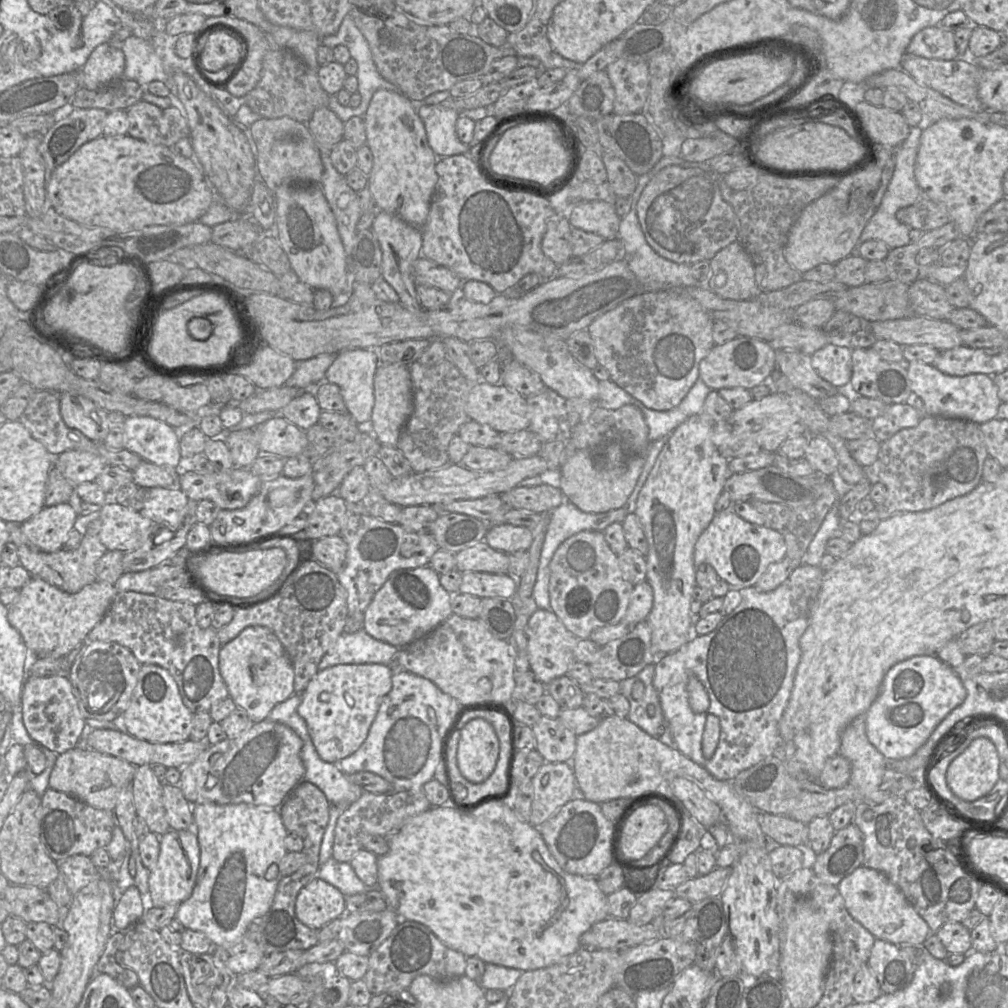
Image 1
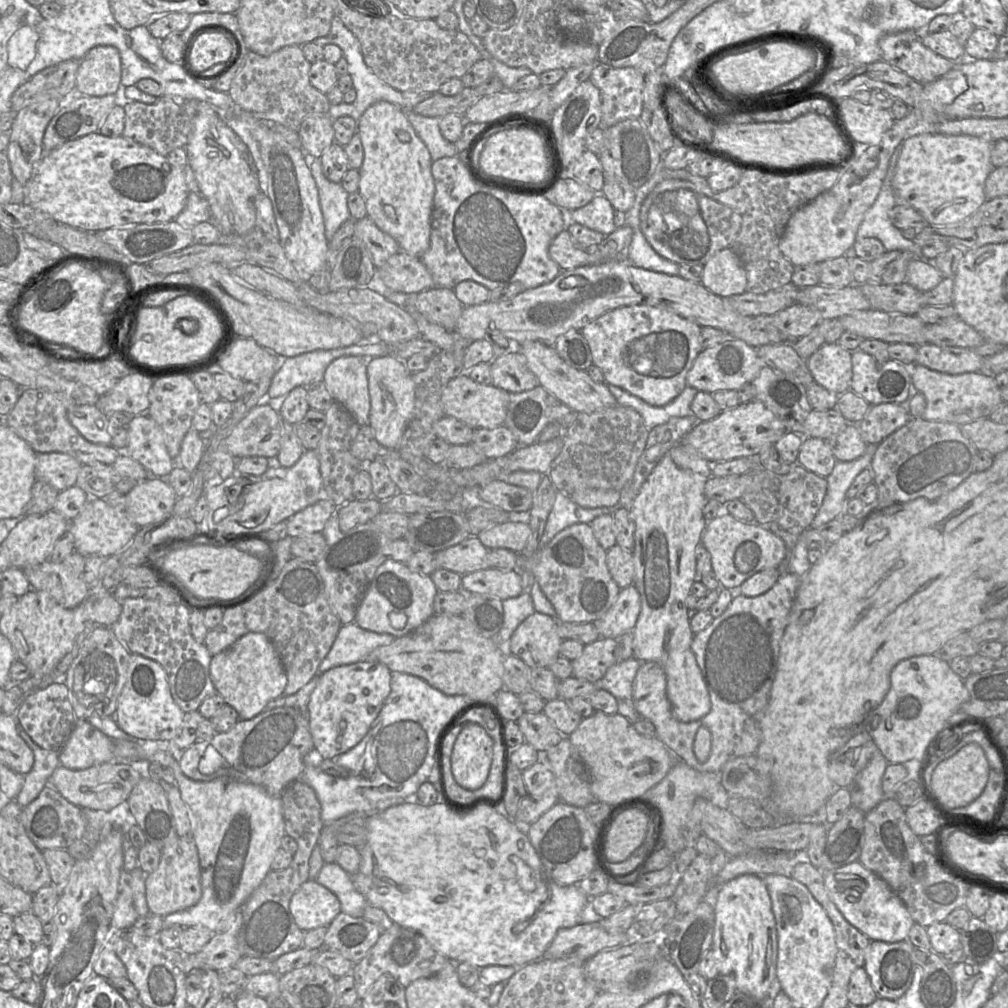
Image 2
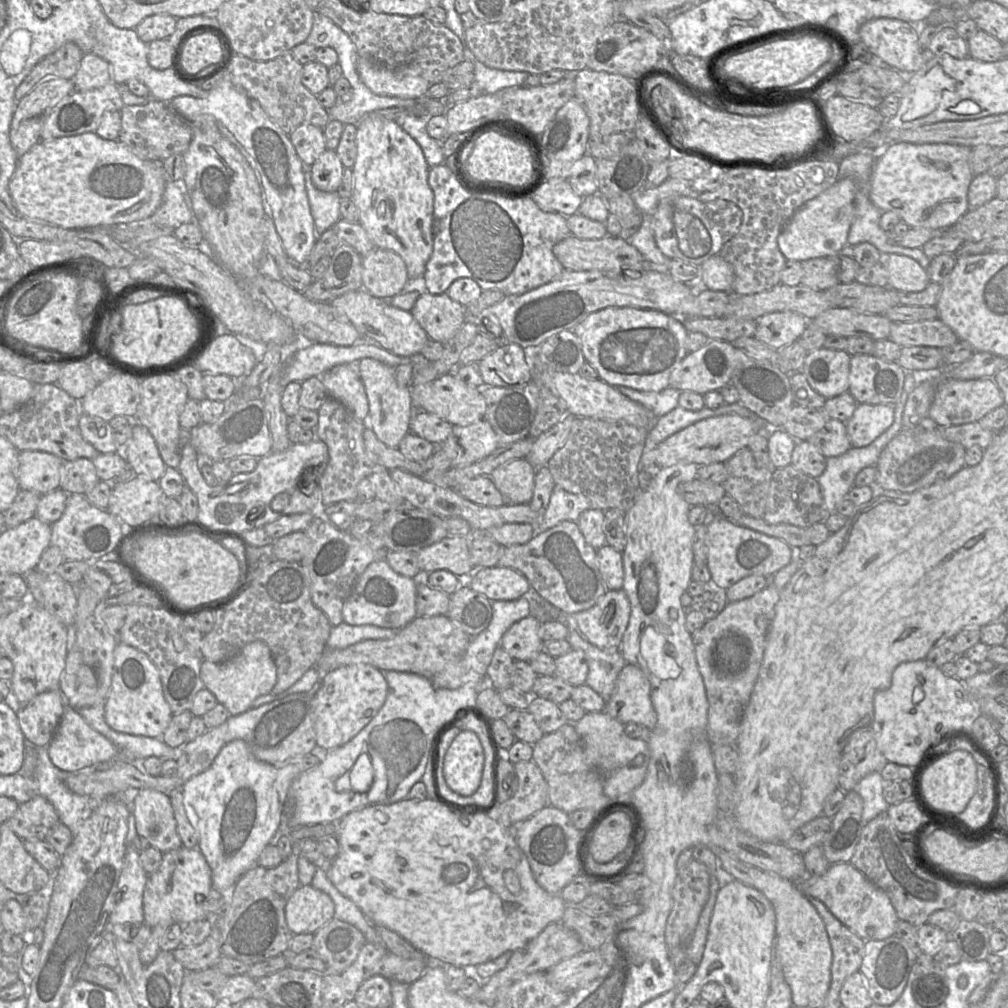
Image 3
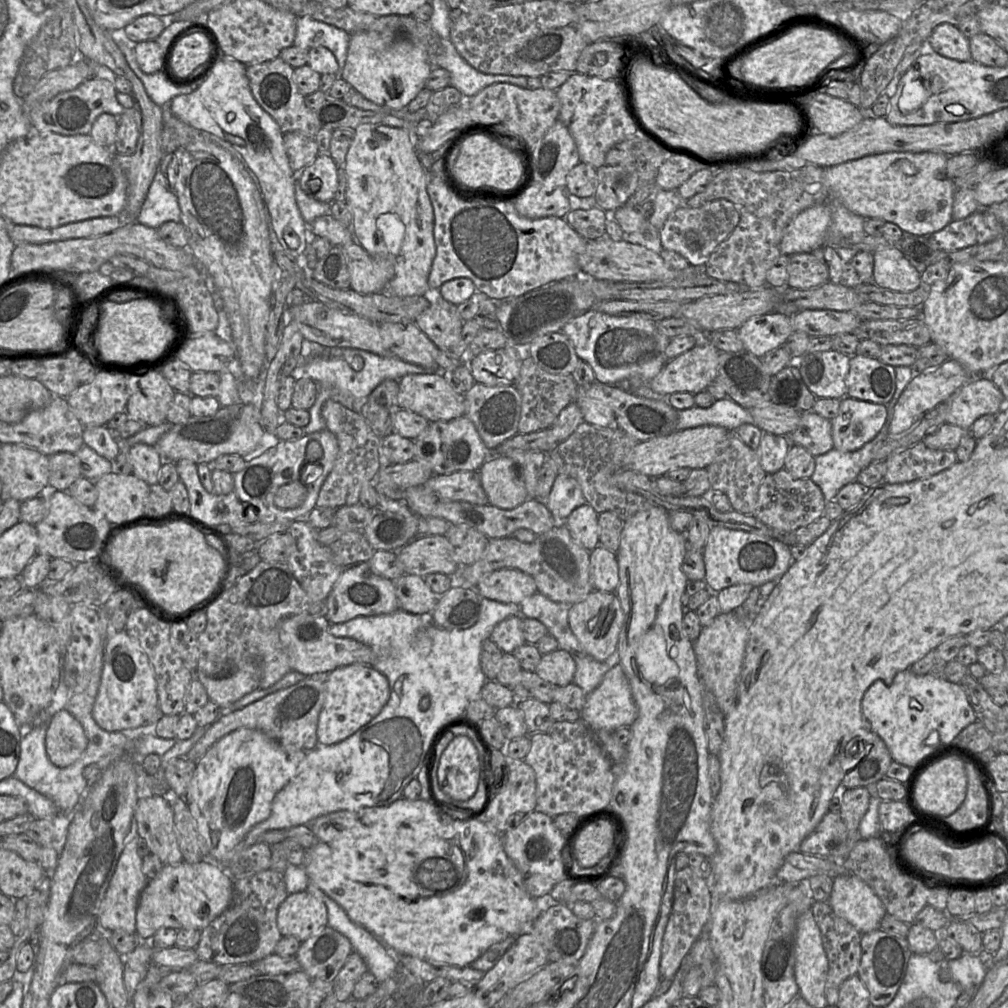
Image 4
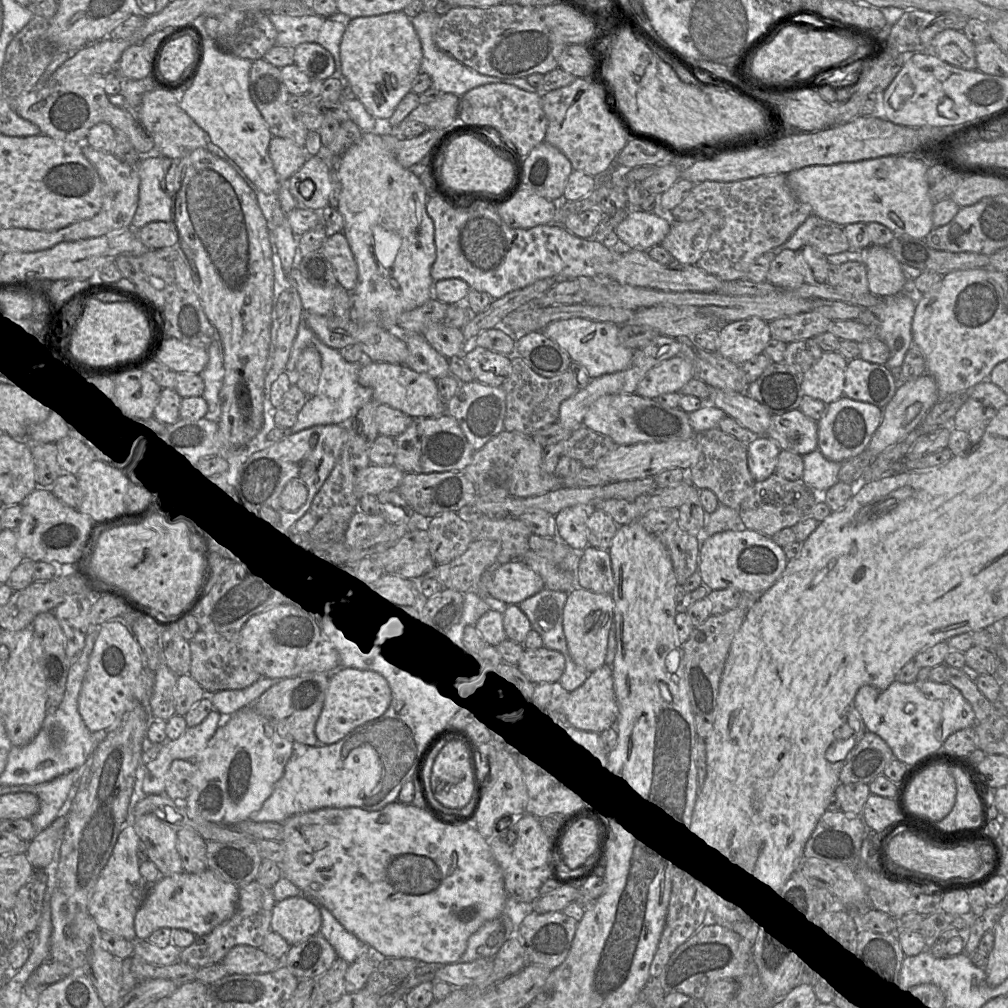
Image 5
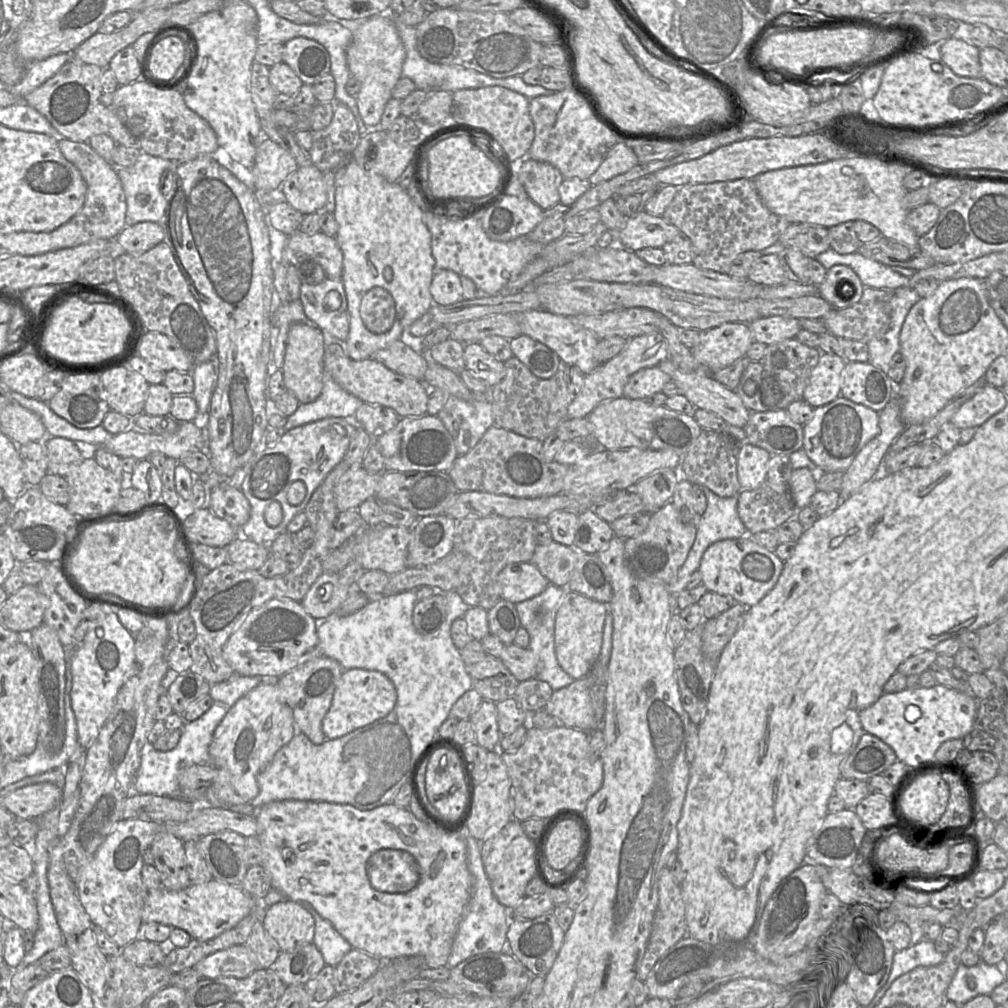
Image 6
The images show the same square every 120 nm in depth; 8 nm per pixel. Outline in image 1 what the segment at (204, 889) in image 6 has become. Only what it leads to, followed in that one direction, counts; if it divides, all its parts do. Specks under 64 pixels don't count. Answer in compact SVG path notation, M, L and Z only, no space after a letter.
M169 830L160 837L158 861L149 873L150 904L154 908L180 905L189 899L196 885L200 866L200 846L193 830Z

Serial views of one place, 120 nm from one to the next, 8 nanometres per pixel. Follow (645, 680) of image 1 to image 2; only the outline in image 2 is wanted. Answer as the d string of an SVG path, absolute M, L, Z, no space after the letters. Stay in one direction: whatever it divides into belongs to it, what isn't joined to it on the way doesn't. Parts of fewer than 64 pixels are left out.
M632 657L618 664L615 664L606 671L603 678L595 682L595 685L597 689L606 690L615 697L618 704L617 713L623 715L631 723L633 723L635 730L639 734L646 737L656 737L655 726L649 720L641 718L641 716L636 711L633 703L632 685L641 663L642 663L641 661Z

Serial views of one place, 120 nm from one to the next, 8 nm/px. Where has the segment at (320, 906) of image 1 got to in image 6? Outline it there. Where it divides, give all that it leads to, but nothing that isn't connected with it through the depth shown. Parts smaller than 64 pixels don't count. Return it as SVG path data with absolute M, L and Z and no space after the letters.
M284 900L266 908L262 923L266 932L277 942L281 952L291 952L296 948L312 943L315 920L302 904Z

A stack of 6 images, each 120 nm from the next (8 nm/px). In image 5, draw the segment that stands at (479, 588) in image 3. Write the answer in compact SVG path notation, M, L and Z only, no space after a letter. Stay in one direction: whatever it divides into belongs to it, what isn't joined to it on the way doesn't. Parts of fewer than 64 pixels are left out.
M514 560L494 570L487 595L507 605L519 605L543 589L541 576L523 561Z

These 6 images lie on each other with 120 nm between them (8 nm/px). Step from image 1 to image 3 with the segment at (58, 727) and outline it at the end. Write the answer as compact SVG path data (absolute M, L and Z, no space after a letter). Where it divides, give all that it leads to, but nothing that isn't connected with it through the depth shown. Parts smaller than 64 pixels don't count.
M60 690L38 694L17 713L21 731L28 743L48 747L61 721L65 705Z

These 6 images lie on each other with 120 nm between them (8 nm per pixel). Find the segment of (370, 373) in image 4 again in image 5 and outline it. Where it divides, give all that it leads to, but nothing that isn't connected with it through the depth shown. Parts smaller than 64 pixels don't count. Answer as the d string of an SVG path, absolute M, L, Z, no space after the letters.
M303 309L303 318L300 322L296 338L291 348L290 356L289 356L289 359L286 364L286 368L285 368L286 372L292 372L296 369L296 365L297 365L300 355L309 346L314 346L318 350L321 356L322 373L320 376L317 393L311 396L307 400L303 408L297 414L297 421L295 425L292 427L293 433L302 431L304 429L307 429L307 428L310 428L316 425L347 424L350 421L350 419L355 416L358 409L363 404L367 403L368 401L374 398L373 390L369 387L362 386L358 382L358 371L363 365L372 361L370 357L367 354L364 354L364 356L362 356L358 362L351 363L351 362L346 361L343 356L343 353L340 350L334 349L324 344L322 341L318 339L318 337L307 326L304 320L304 309Z

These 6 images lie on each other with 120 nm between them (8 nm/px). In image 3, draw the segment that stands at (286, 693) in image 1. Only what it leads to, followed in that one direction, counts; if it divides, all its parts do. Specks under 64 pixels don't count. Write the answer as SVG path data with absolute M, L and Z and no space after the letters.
M254 641L247 644L241 652L224 663L203 661L200 677L204 688L209 690L219 704L222 704L231 716L240 715L252 708L252 703L260 696L270 694L277 681L277 669L269 647L263 641Z

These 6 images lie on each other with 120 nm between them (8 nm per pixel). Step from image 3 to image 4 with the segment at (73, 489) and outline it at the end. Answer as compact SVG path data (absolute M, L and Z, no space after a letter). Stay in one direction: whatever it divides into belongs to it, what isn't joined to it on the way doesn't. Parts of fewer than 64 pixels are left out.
M58 452L49 456L48 484L65 491L81 476L79 460L75 453Z

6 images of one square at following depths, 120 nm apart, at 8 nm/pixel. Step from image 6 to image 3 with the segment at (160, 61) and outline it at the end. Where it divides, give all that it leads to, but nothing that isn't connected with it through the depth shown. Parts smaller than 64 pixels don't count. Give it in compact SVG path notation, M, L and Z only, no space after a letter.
M202 33L186 40L179 50L181 69L192 74L221 58L221 45L212 33Z

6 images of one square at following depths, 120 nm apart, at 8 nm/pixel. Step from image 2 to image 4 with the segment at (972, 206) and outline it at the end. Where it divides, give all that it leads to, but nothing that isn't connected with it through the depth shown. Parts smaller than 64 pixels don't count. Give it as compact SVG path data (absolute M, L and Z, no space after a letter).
M885 152L824 168L830 199L838 199L849 211L863 218L880 218L899 226L905 234L928 236L942 230L952 220L954 181L946 175L948 156L936 152Z

